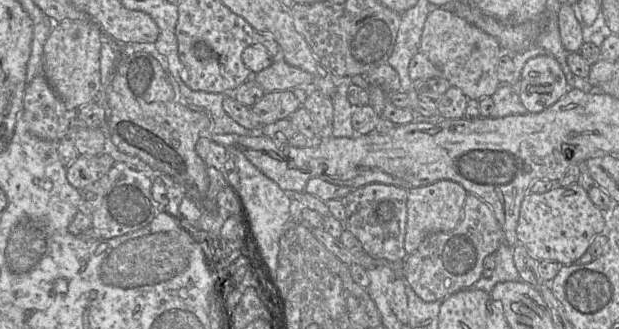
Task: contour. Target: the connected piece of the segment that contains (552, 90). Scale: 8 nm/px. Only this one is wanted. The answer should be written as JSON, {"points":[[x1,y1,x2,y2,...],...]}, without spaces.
{"points":[[545,54,525,63,516,89,528,112,538,113,560,100,569,85,559,62]]}

